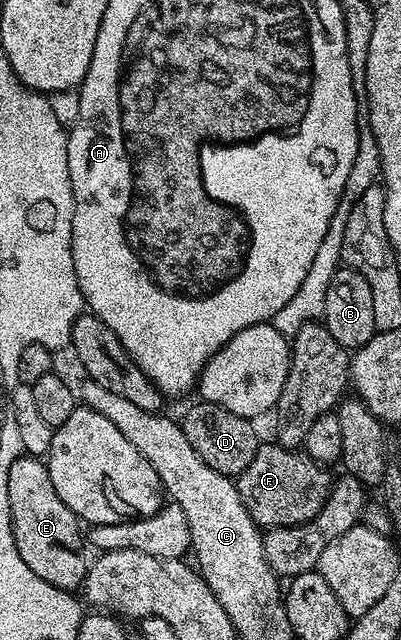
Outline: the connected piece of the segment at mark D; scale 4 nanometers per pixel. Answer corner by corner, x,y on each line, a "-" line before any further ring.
197,400
197,403
185,414
185,419
179,422
183,436
187,436
187,441
191,443
191,448
199,452
199,460
207,464
207,468
215,468
215,472
228,474
230,476
240,476
255,460
255,452
259,445
257,430
252,421
243,416
235,416
235,412
227,412
214,402

